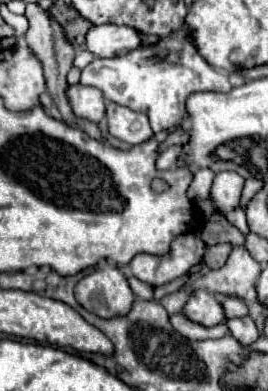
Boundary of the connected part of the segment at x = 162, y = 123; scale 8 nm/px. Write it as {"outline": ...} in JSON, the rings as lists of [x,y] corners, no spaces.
{"outline":[[[185,28],[177,32],[177,40],[173,44],[167,44],[167,52],[157,52],[153,58],[143,58],[143,48],[139,48],[119,58],[101,58],[91,62],[81,70],[81,84],[99,88],[103,96],[115,104],[147,114],[153,132],[175,128],[187,120],[185,102],[189,94],[203,90],[229,92],[233,88],[225,70],[209,66],[197,54]]]}

